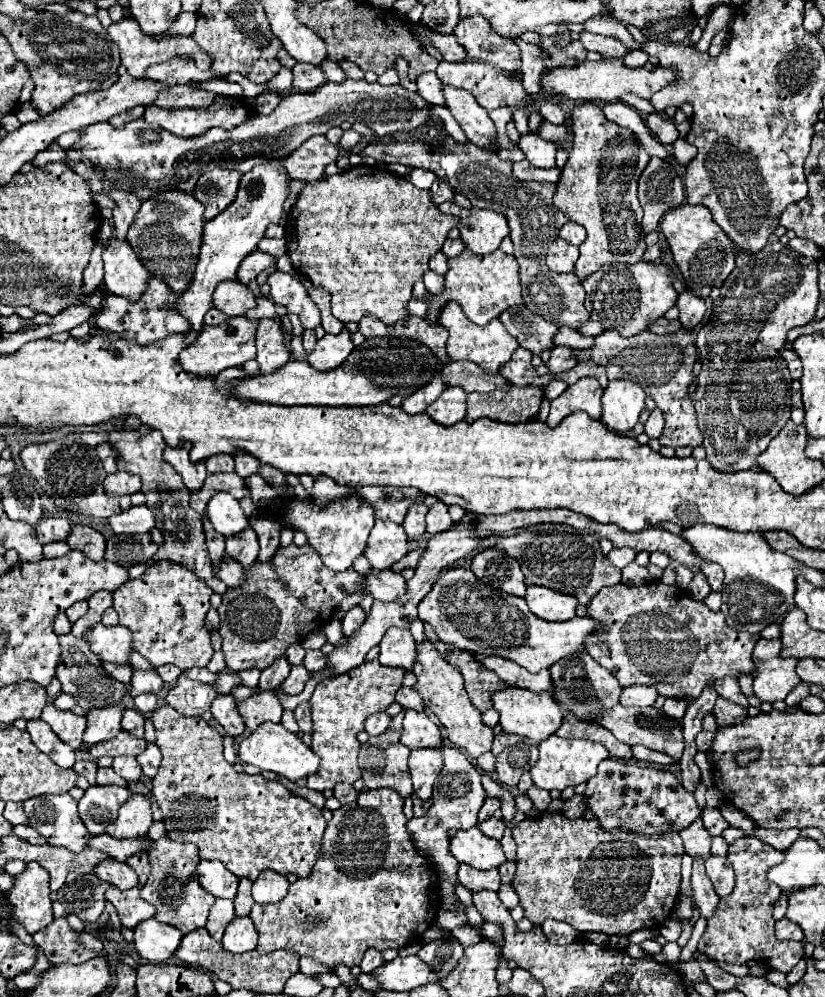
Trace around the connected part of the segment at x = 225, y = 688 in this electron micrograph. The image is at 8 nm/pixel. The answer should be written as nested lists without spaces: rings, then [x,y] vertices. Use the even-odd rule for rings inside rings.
[[[221,672],[215,686],[217,686],[217,690],[221,690],[223,694],[229,694],[229,692],[233,692],[233,688],[237,688],[237,686],[241,686],[241,684],[243,684],[243,682],[241,682],[239,674],[233,674],[233,672]]]

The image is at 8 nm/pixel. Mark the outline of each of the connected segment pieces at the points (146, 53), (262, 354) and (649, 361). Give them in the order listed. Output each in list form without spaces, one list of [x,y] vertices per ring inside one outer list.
[[[131,16],[119,20],[117,24],[111,24],[109,34],[111,34],[113,42],[119,46],[121,64],[123,64],[123,66],[127,68],[127,72],[129,72],[131,76],[135,76],[135,78],[143,78],[145,68],[147,68],[149,64],[165,62],[165,60],[171,60],[173,56],[181,56],[181,58],[193,60],[199,70],[209,70],[211,64],[213,64],[213,58],[211,58],[209,54],[205,54],[205,52],[199,48],[199,44],[197,44],[195,40],[191,40],[191,38],[181,38],[181,36],[173,38],[173,36],[165,36],[165,34],[163,34],[161,38],[153,38],[153,36],[145,34],[145,32],[139,28],[137,20],[131,18]]]
[[[263,318],[257,328],[257,362],[263,374],[273,374],[289,362],[289,352],[283,346],[283,334],[275,320]]]
[[[681,328],[675,334],[653,334],[649,330],[643,330],[635,336],[623,338],[617,334],[617,330],[607,330],[605,334],[595,338],[595,348],[591,350],[575,350],[577,360],[583,362],[585,358],[601,364],[607,368],[609,380],[631,380],[639,386],[645,386],[645,394],[651,396],[657,404],[657,408],[665,416],[665,428],[659,438],[663,446],[679,448],[679,446],[701,446],[703,436],[697,428],[695,408],[689,398],[689,386],[693,382],[693,364],[697,358],[697,346],[691,330]]]

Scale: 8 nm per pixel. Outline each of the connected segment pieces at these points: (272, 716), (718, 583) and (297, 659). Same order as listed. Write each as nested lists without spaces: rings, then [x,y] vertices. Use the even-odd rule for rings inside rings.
[[[259,692],[243,700],[237,704],[237,710],[251,732],[263,722],[281,722],[281,714],[283,714],[283,708],[273,692]]]
[[[705,562],[701,566],[701,572],[705,574],[705,578],[707,578],[712,591],[721,592],[721,586],[723,586],[723,570],[721,570],[721,566],[711,564],[711,562]]]
[[[301,644],[289,646],[289,650],[287,650],[287,654],[285,654],[285,658],[289,660],[291,666],[299,666],[299,664],[303,662],[303,656],[305,656],[305,650],[303,650]]]

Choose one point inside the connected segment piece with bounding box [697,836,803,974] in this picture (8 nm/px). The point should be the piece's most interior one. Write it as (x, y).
(741, 930)

